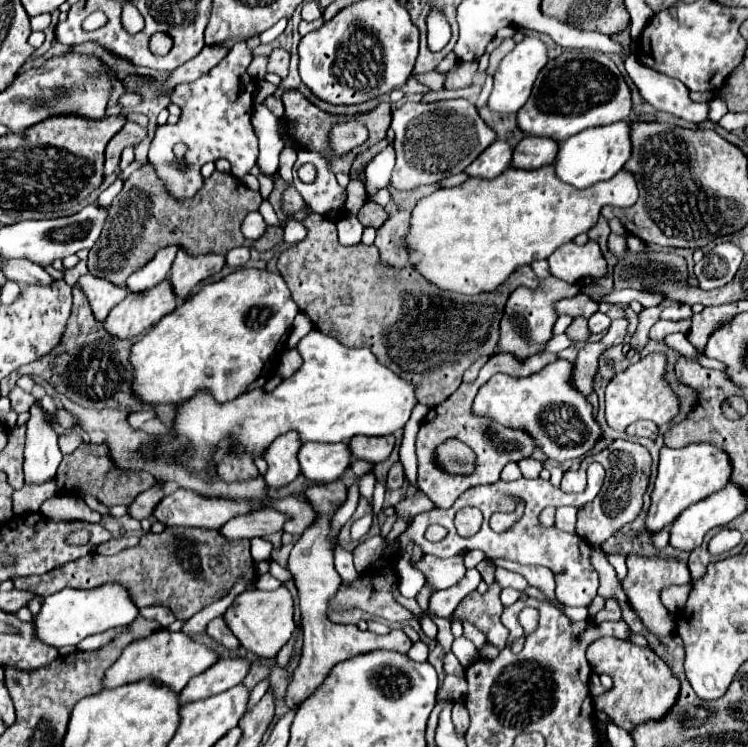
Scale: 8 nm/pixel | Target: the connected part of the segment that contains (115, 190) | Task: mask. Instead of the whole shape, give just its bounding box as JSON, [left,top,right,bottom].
[97,169,124,207]

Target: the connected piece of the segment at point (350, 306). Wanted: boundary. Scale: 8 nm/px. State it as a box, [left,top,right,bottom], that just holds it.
[279,185,539,407]

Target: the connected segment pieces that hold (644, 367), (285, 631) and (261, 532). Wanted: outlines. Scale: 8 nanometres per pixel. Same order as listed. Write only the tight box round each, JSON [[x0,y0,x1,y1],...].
[[605,353,681,431],[223,585,295,659],[219,509,287,539]]

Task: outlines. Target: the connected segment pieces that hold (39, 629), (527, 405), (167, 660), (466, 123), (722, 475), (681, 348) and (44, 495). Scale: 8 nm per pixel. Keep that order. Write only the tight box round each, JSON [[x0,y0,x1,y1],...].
[[33,585,139,647],[473,359,603,461],[103,631,217,693],[391,99,495,191],[645,443,731,533],[665,333,725,371],[13,479,57,513]]

